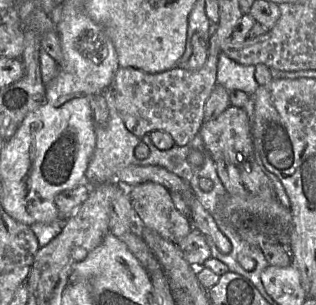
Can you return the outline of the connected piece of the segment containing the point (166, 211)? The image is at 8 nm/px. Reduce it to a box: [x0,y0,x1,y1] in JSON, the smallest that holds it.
[129,182,193,244]

